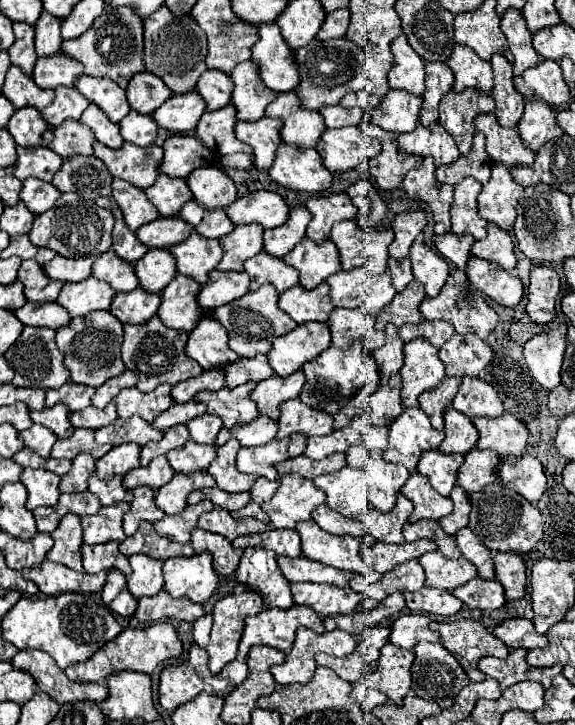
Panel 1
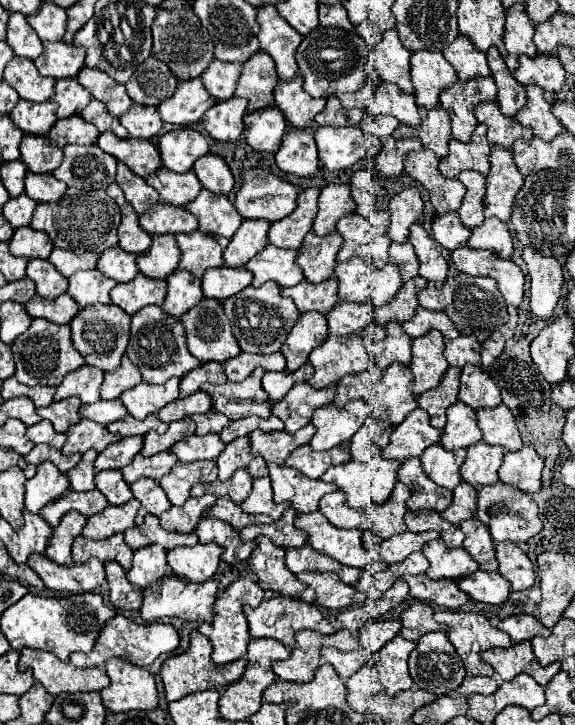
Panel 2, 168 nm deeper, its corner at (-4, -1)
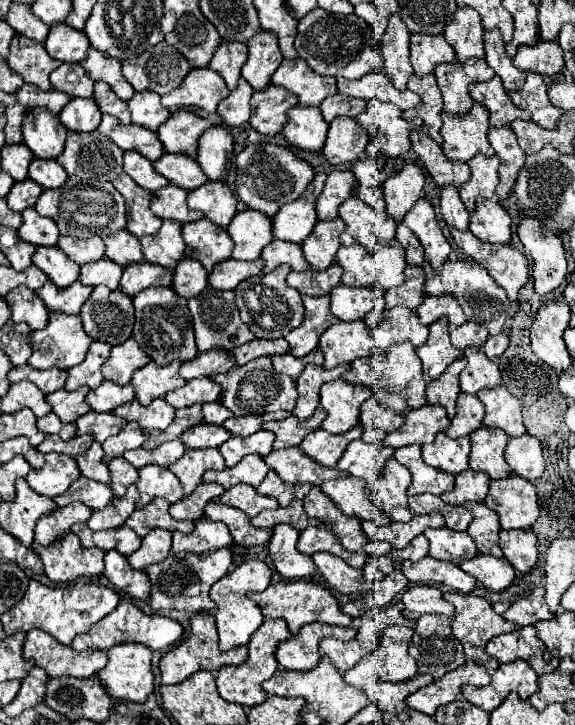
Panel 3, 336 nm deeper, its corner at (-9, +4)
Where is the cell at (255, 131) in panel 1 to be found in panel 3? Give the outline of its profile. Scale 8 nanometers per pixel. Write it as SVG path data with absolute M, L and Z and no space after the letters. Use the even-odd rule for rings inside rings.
M270 84L266 90L252 96L250 126L264 136L276 136L288 122L288 110L296 104L298 100L292 92Z

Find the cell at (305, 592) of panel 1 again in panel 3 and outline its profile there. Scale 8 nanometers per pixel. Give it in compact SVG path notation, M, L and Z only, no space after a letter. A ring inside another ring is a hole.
M320 552L320 554L314 554L312 560L318 572L324 576L330 590L338 594L354 594L354 592L364 590L366 586L364 572L350 568L342 558L332 556L328 552Z

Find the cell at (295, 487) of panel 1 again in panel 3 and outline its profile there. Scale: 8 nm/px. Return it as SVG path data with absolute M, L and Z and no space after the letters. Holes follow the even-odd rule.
M284 448L284 450L272 450L270 456L264 460L286 484L310 484L310 486L322 486L328 480L336 480L346 476L346 472L340 472L336 468L322 468L320 464L314 464L300 448Z

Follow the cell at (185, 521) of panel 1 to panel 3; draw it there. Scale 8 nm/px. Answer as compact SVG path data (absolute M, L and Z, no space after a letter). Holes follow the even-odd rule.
M198 484L188 498L170 506L170 516L174 520L200 520L204 516L204 506L222 492L224 488L220 484Z

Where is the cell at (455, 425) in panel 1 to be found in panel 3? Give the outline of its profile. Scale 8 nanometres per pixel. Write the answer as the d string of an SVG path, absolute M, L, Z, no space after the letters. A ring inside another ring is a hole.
M460 394L456 402L456 416L450 422L450 428L446 430L446 436L450 438L462 438L478 430L484 422L484 406L476 396Z

